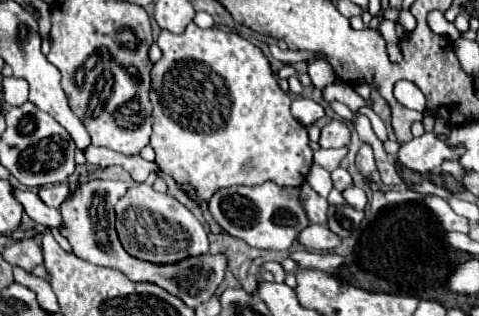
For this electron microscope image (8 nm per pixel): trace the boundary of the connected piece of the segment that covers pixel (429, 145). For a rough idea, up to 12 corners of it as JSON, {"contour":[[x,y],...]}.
{"contour":[[437,118],[433,132],[401,144],[397,162],[425,174],[439,170],[443,160],[457,160],[437,134],[449,134]]}

